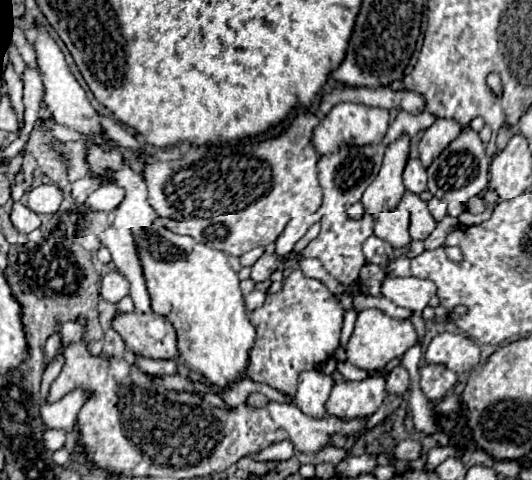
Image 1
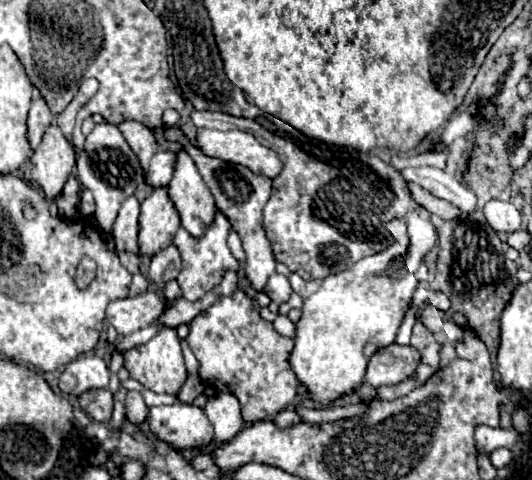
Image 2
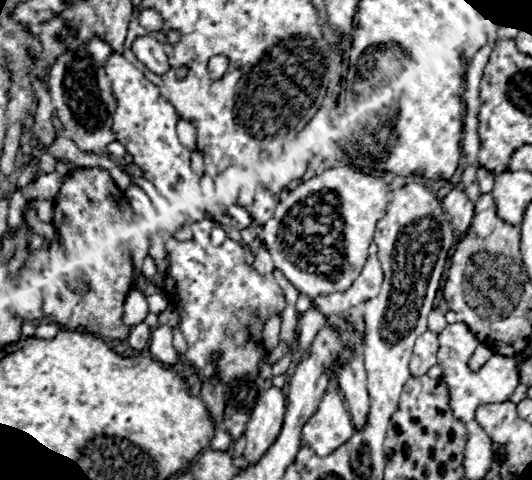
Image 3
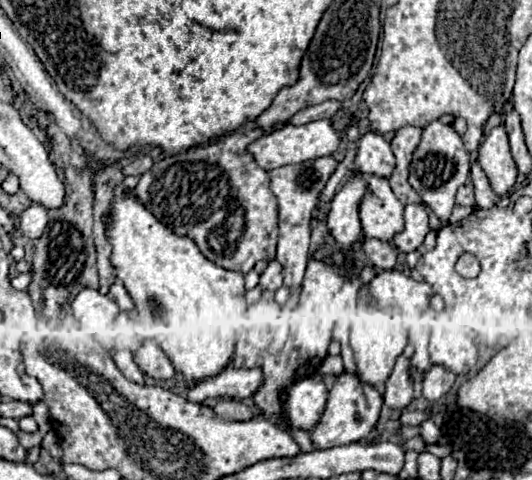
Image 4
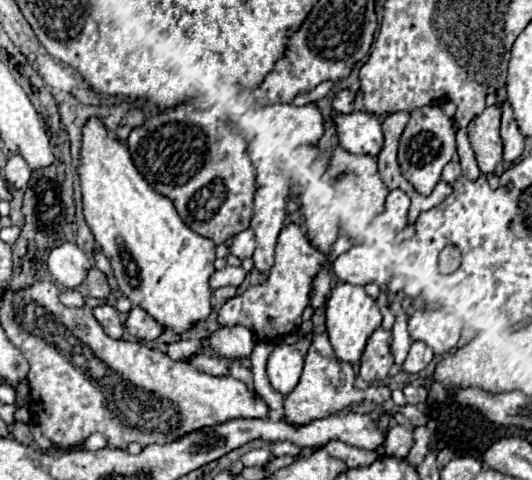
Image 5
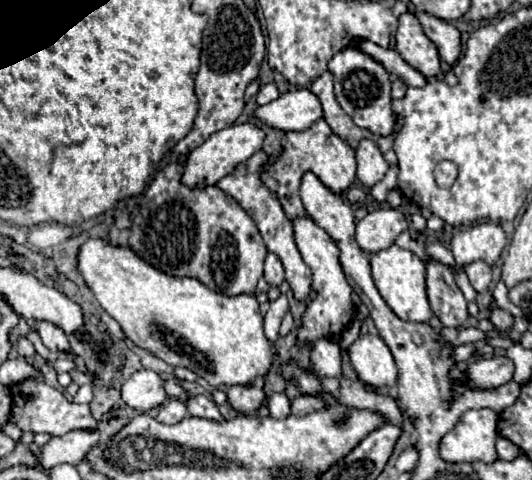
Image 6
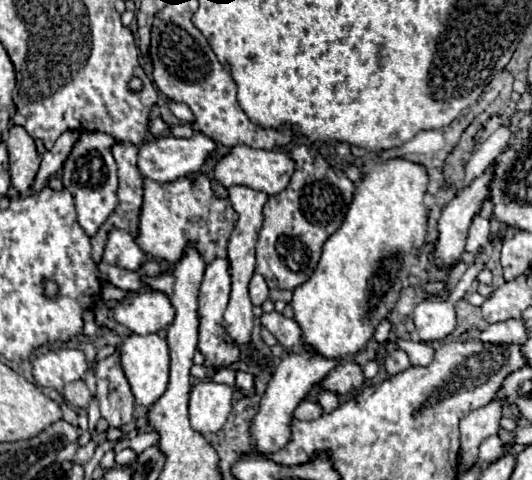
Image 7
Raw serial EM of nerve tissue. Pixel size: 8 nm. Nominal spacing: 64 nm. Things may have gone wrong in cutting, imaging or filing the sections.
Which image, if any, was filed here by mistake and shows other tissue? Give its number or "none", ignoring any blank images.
3

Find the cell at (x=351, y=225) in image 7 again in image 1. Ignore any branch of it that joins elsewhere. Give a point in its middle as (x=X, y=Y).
(x=194, y=284)

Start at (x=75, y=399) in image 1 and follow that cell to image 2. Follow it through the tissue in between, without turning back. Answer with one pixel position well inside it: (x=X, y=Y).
(x=488, y=440)

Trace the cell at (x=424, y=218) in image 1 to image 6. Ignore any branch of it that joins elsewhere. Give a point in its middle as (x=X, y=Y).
(x=372, y=168)

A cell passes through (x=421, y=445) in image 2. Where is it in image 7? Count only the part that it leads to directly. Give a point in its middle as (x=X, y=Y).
(x=409, y=431)

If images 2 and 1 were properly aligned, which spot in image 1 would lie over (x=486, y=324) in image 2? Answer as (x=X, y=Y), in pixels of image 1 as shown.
(x=45, y=312)

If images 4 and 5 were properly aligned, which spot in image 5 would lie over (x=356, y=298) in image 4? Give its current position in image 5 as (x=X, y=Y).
(x=325, y=273)

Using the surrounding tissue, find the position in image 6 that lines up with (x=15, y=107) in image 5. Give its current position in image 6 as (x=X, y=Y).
(x=15, y=283)

